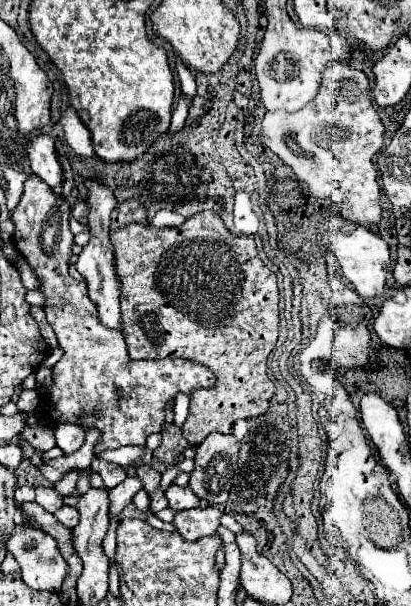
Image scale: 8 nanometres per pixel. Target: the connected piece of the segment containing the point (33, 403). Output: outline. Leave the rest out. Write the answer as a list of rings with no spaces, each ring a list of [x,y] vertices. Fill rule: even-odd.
[[[33,389],[33,391],[23,391],[23,393],[19,395],[17,407],[19,407],[19,411],[23,411],[23,413],[29,413],[29,411],[37,409],[37,407],[39,407],[39,393],[37,393],[35,389]]]

